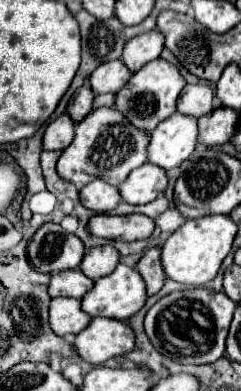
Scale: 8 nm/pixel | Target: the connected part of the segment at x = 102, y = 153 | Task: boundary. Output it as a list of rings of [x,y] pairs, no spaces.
[[[99,107],[77,123],[73,143],[61,153],[57,161],[57,173],[65,181],[77,185],[77,189],[85,187],[97,177],[105,179],[111,185],[121,185],[133,169],[147,163],[147,147],[149,135],[145,135],[143,129],[129,125],[117,107]]]

